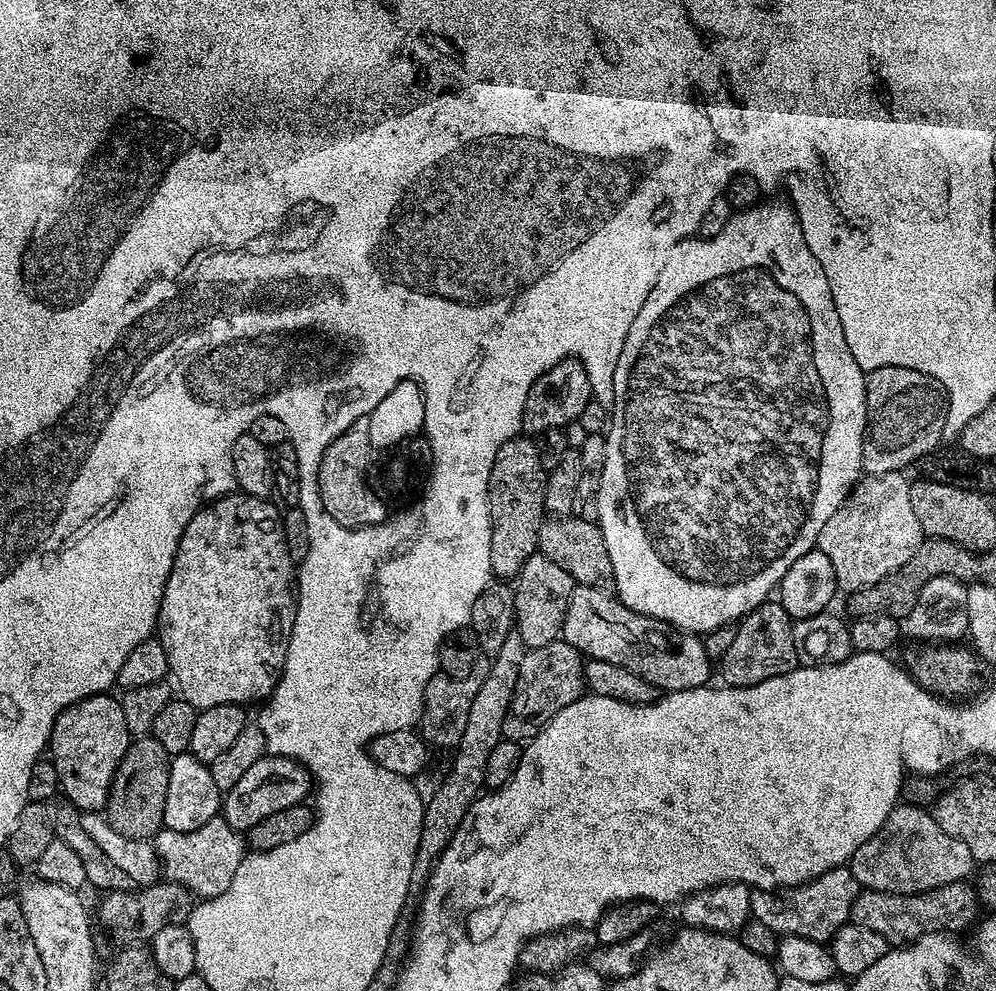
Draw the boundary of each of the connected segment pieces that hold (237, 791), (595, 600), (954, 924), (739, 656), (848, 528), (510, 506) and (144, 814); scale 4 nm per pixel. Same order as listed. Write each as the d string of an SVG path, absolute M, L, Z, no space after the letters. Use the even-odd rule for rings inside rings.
M265 754L258 762L254 762L254 766L250 766L250 770L246 770L246 774L242 774L242 779L229 792L223 793L222 815L235 832L244 834L262 822L262 818L270 818L270 814L275 814L277 810L305 803L313 788L312 775L297 760Z
M573 587L562 639L577 648L581 657L626 666L664 694L705 687L714 668L699 635L673 630L659 620L638 614L604 588Z
M968 882L947 884L929 892L909 896L864 890L852 907L851 923L880 934L889 945L903 946L933 933L960 934L967 924L972 926L977 923L976 908L978 909L976 890Z
M765 602L739 621L737 634L722 659L725 685L749 688L766 678L778 678L798 666L792 625L794 621L779 602Z
M891 472L890 474L878 474L877 476L865 475L856 481L851 492L834 510L834 515L816 539L816 548L830 558L830 566L834 566L834 578L836 587L841 593L851 594L862 590L866 586L874 586L886 574L898 570L902 562L910 562L914 550L918 550L922 533L920 523L914 515L914 506L910 502L910 480L904 472Z
M517 435L515 440L507 440L494 458L488 483L488 509L492 519L490 534L490 566L496 578L515 578L519 576L522 566L531 556L537 555L540 546L540 525L546 519L544 510L544 491L546 490L546 469L540 462L540 449L535 439L527 435Z
M150 734L133 739L128 745L126 754L118 766L108 791L106 815L110 826L118 830L125 838L151 841L156 833L164 827L164 811L166 810L166 789L170 786L170 766L172 761L166 750L162 750L162 742L158 742Z

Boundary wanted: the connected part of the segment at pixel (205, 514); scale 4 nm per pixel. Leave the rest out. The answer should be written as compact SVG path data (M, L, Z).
M239 490L213 499L211 502L205 503L196 511L194 518L190 518L190 522L178 542L178 554L174 558L170 578L166 578L166 590L162 594L160 613L156 619L156 632L160 645L166 650L171 679L174 681L179 695L192 703L197 710L223 704L248 706L251 700L263 702L268 699L268 695L276 689L276 684L280 680L280 671L284 669L288 653L288 639L294 626L298 599L297 593L294 591L294 561L290 558L286 546L281 509L276 509L271 504L273 502L271 499L262 496L247 496L245 492Z

